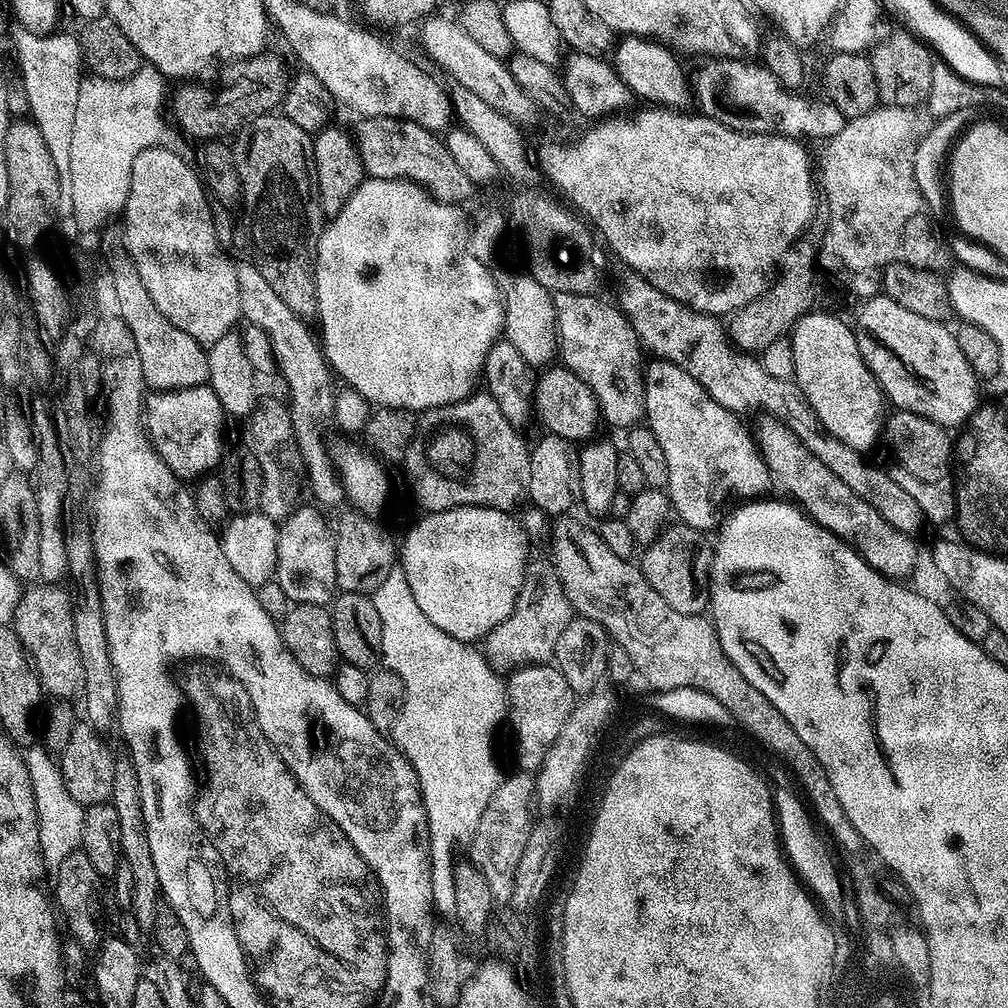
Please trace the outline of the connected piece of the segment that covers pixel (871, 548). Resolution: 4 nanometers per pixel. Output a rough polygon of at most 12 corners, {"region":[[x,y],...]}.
{"region":[[782,421],[754,439],[772,484],[874,571],[907,581],[917,541]]}

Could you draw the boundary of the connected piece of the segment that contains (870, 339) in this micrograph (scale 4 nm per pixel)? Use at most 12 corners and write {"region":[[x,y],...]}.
{"region":[[872,294],[856,341],[887,403],[949,430],[982,403],[947,323]]}

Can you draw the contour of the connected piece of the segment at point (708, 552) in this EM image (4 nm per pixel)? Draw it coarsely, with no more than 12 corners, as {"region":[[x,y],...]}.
{"region":[[672,522],[640,573],[678,614],[709,611],[713,545]]}

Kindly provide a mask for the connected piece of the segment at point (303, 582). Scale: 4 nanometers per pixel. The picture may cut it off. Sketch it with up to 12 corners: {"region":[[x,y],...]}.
{"region":[[319,507],[279,525],[274,579],[292,604],[331,605],[336,541]]}

